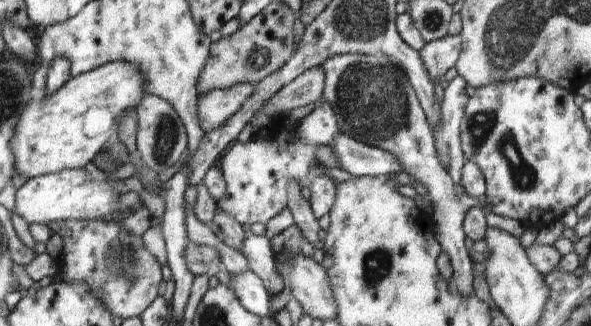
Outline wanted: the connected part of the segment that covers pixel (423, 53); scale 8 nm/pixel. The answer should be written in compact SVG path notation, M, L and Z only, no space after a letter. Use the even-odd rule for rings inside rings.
M447 34L443 38L425 43L424 47L418 50L423 66L433 84L444 79L447 70L455 66L461 49L460 36Z

